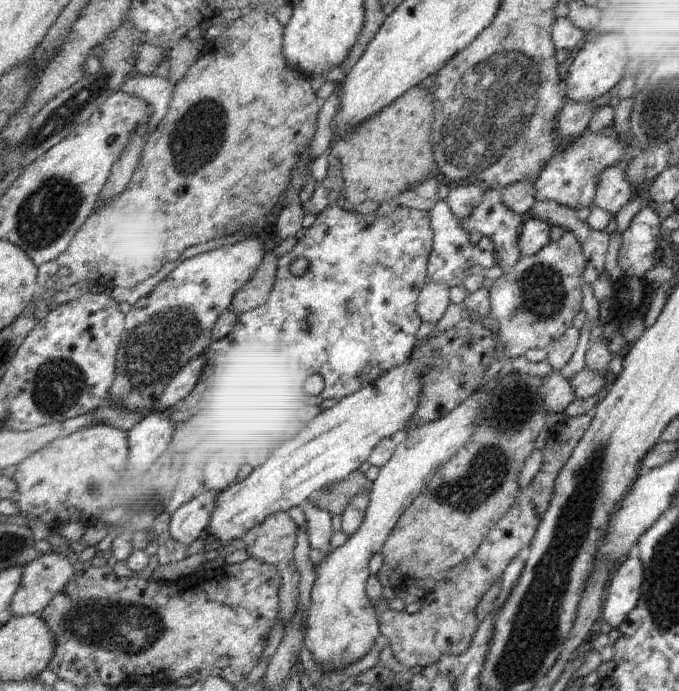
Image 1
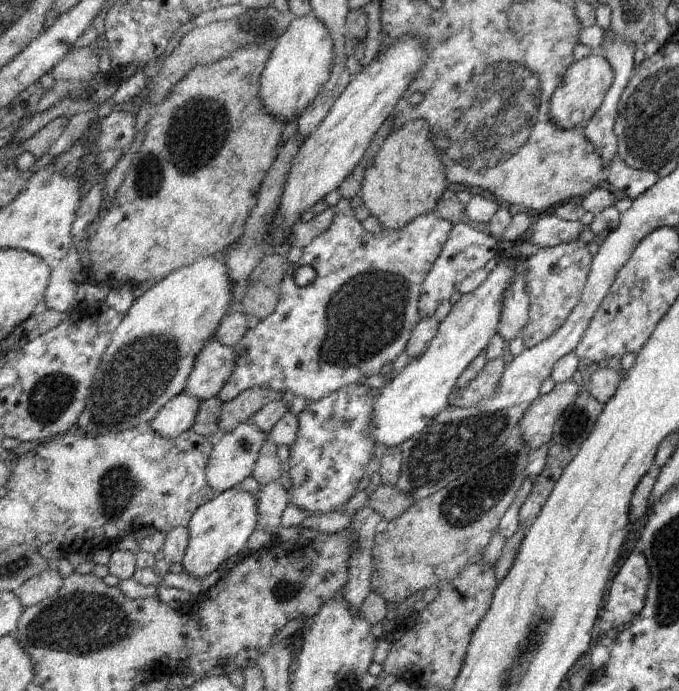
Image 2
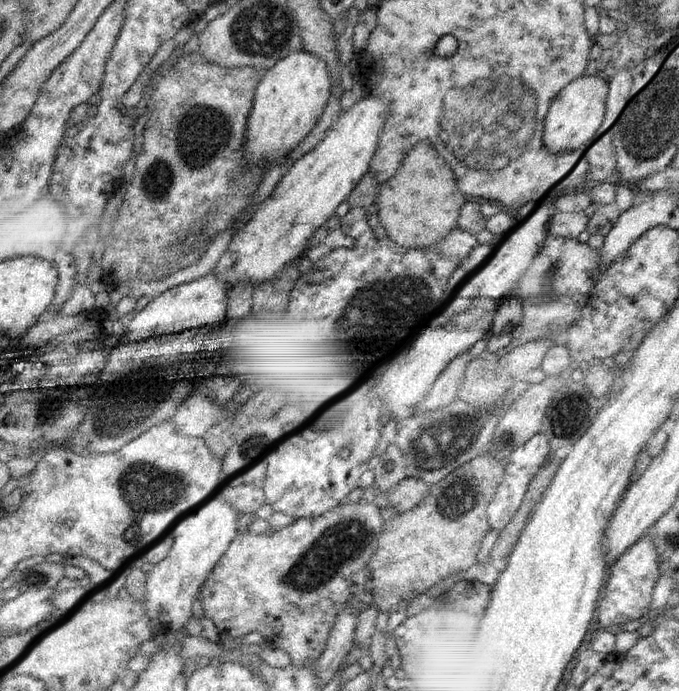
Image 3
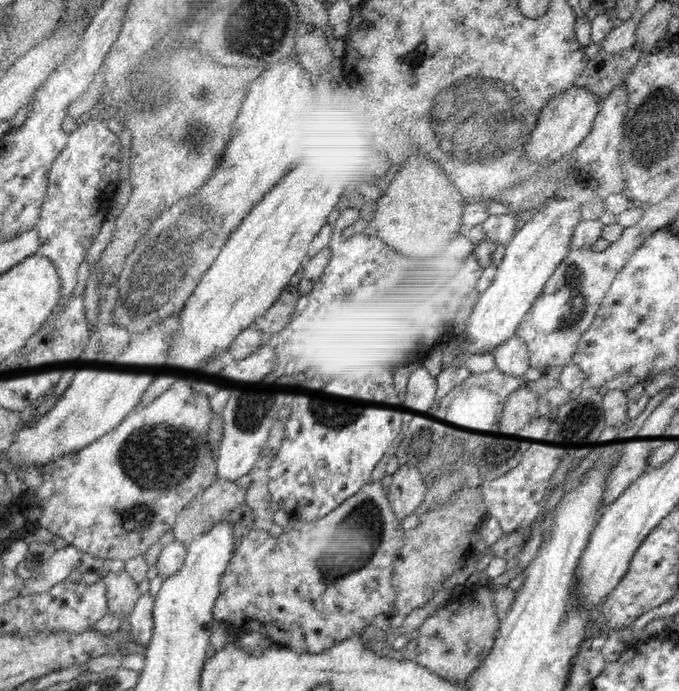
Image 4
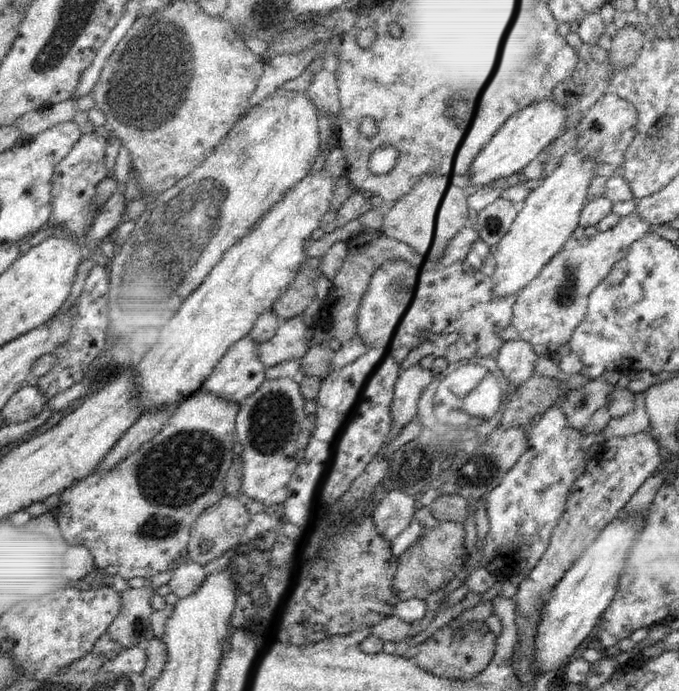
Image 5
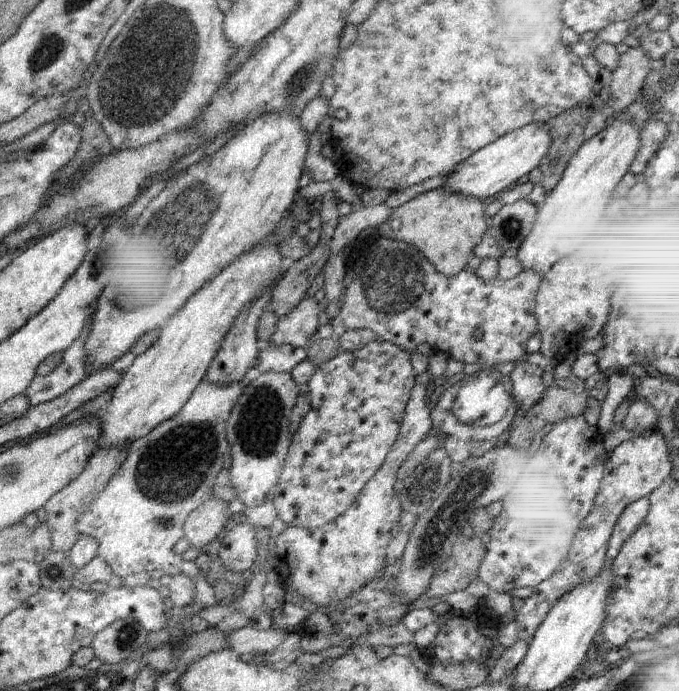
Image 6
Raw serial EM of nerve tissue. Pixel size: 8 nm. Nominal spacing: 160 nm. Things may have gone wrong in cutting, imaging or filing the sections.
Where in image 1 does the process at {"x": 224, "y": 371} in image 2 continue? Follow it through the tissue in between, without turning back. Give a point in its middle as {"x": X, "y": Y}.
{"x": 186, "y": 382}

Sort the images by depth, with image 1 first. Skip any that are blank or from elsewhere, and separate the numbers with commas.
1, 2, 3, 4, 5, 6

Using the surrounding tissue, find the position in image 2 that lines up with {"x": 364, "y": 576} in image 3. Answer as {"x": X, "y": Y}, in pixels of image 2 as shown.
{"x": 370, "y": 582}

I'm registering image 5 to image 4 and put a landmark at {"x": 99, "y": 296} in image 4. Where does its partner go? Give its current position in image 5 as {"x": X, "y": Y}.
{"x": 104, "y": 284}

